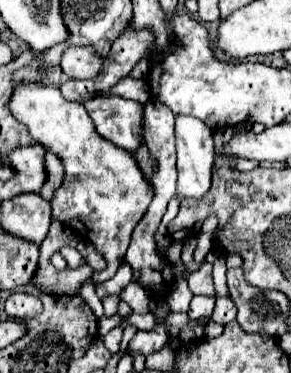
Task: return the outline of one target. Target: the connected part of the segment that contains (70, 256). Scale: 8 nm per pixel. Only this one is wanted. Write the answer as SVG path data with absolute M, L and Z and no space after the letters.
M61 248L61 254L65 256L65 260L67 260L67 264L69 264L69 268L77 268L77 266L83 266L83 264L87 264L85 260L83 260L83 256L75 250L75 248Z

